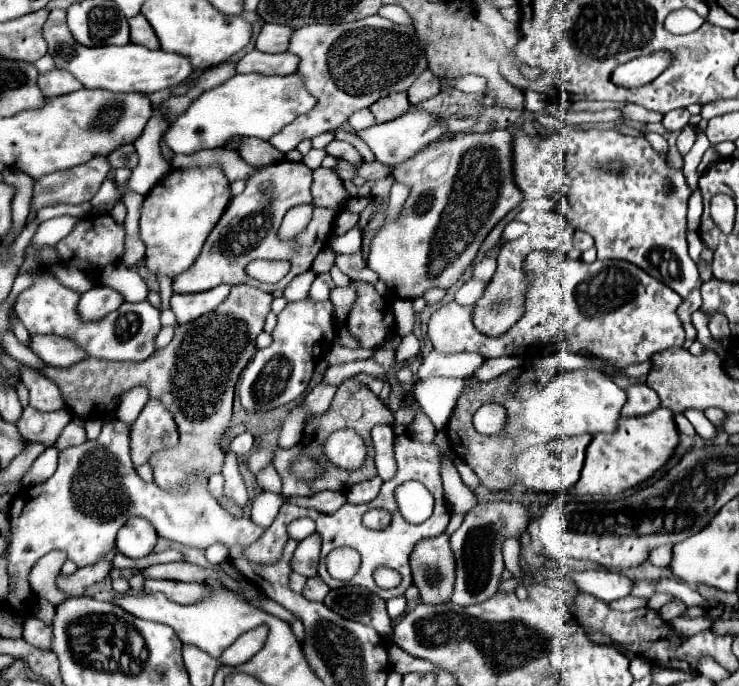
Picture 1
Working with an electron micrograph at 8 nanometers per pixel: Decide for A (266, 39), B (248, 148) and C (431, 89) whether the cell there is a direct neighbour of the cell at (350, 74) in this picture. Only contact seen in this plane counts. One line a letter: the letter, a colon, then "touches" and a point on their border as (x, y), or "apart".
A: touches (291, 38)
B: touches (275, 147)
C: touches (416, 78)

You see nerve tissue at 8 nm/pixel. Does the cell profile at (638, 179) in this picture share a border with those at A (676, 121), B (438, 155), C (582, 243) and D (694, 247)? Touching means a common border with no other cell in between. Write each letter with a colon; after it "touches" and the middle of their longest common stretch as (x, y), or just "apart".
A: apart
B: touches (512, 163)
C: touches (588, 233)
D: touches (687, 249)

